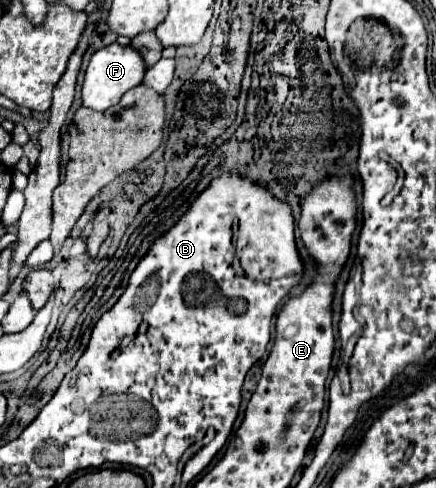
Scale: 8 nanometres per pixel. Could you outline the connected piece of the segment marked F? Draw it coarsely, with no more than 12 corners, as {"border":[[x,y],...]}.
{"border":[[100,48],[84,74],[82,106],[106,110],[144,78],[144,60]]}

